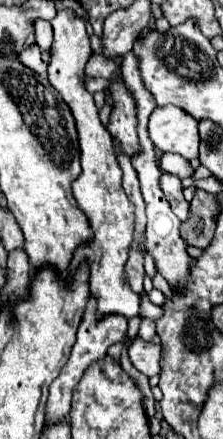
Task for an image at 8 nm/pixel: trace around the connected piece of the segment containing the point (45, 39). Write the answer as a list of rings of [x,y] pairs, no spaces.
[[[37,19],[35,22],[35,38],[42,52],[50,49],[53,42],[53,29],[49,21]]]

